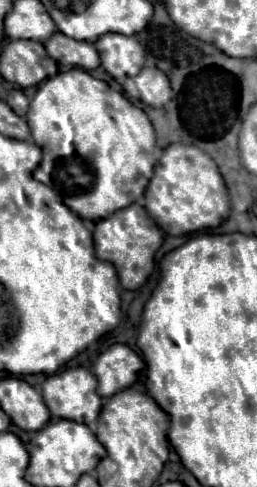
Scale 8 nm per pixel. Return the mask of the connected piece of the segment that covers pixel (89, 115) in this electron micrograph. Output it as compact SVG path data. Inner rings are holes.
M82 69L58 73L40 85L36 97L30 101L26 119L34 143L42 148L39 170L33 173L36 180L51 185L53 166L59 157L90 159L96 171L92 191L62 199L76 215L90 221L106 219L114 211L128 207L142 197L156 161L154 129L146 113L132 105L122 93L114 91L108 83L94 79Z

